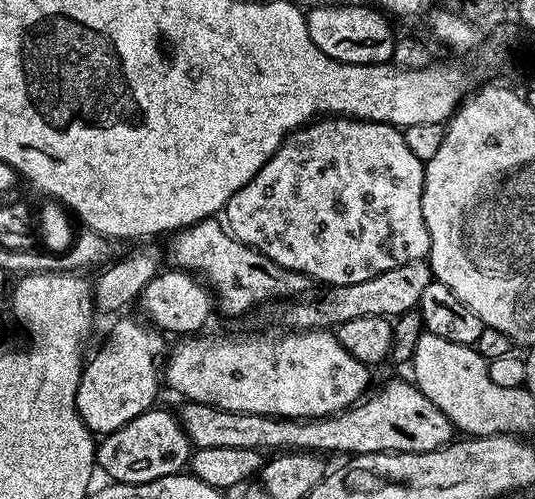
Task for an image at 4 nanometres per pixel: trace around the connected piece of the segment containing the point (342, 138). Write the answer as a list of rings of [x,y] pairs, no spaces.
[[[328,116],[316,118],[310,124],[292,132],[283,139],[283,145],[257,170],[257,174],[233,198],[229,198],[225,209],[225,227],[235,239],[241,243],[256,248],[261,254],[269,257],[277,266],[284,270],[299,272],[312,281],[320,280],[323,286],[349,286],[353,282],[365,282],[365,278],[377,278],[377,274],[385,274],[385,270],[393,270],[397,266],[414,264],[417,260],[427,260],[431,255],[431,239],[425,226],[423,213],[423,169],[424,161],[409,150],[402,131],[392,124],[382,124],[372,120],[352,120],[349,116]]]

